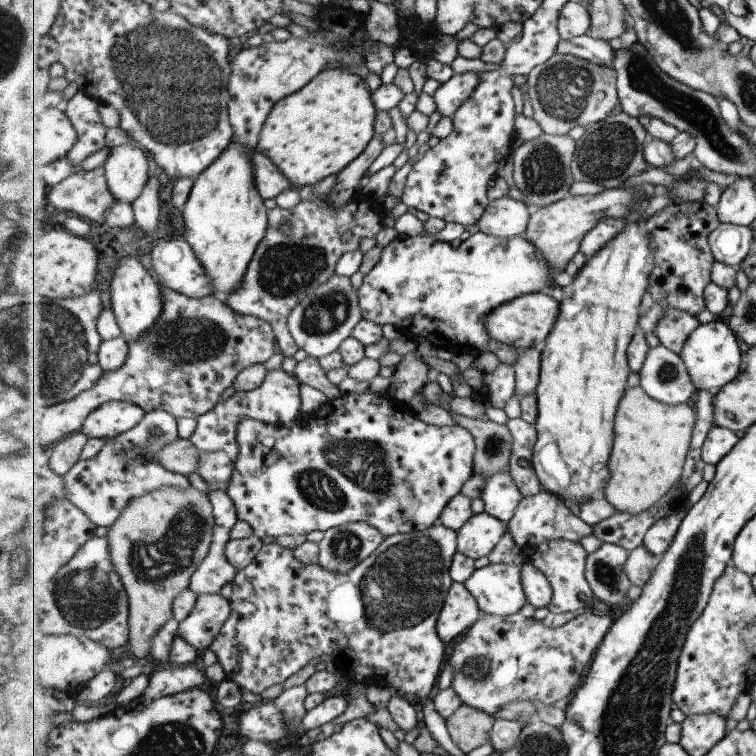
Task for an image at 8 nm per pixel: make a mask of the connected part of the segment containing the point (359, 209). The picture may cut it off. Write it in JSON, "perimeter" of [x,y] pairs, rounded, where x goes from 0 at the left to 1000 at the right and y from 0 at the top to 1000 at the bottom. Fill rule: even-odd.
{"perimeter":[[[405,245],[397,249],[396,255],[397,267],[390,274],[381,278],[364,274],[354,280],[356,303],[353,304],[352,315],[348,315],[347,324],[343,325],[337,343],[332,347],[325,366],[321,368],[321,378],[316,378],[316,384],[303,389],[303,394],[298,397],[316,415],[340,418],[340,421],[356,426],[362,433],[368,464],[374,471],[386,474],[388,468],[396,463],[394,454],[389,450],[382,431],[384,417],[388,410],[406,392],[415,389],[427,376],[433,376],[440,368],[444,362],[447,348],[459,333],[475,331],[475,320],[480,315],[495,315],[495,312],[501,310],[501,304],[508,302],[507,272],[500,272],[500,269],[481,254],[481,249],[476,250],[459,270],[454,270],[454,275],[433,267],[430,258],[415,258],[414,245]],[[374,294],[385,296],[385,302],[388,302],[385,310],[377,310],[372,304]],[[459,307],[467,307],[467,315],[462,320],[454,320],[454,312]]]}

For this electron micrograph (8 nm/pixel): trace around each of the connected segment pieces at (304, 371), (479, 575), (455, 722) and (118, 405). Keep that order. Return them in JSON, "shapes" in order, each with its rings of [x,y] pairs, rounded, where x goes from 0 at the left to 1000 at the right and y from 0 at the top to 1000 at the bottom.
{"shapes":[[[[403,472],[390,484],[389,495],[402,511],[403,508],[425,516],[437,528],[446,528],[454,521],[448,517],[446,509],[440,509],[434,500],[434,492],[422,481],[422,475],[415,472]]],[[[651,745],[631,753],[614,775],[628,788],[638,812],[673,815],[697,799],[690,758],[692,747]]],[[[612,931],[590,955],[599,981],[618,999],[623,992],[648,981],[656,952],[642,939]]],[[[148,530],[119,549],[108,571],[118,579],[149,581],[179,567],[193,552],[193,544],[181,534]]]]}

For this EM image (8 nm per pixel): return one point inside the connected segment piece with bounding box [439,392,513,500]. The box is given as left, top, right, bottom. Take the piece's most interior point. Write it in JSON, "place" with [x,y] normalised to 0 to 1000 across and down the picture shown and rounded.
{"place":[653,585]}

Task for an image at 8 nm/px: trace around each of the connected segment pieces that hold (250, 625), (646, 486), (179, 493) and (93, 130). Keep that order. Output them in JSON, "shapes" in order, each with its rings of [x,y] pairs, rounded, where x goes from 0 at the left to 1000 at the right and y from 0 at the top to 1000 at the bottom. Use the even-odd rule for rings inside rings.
{"shapes":[[[[583,688],[575,690],[570,700],[546,701],[542,706],[529,705],[509,710],[496,730],[485,741],[480,741],[472,751],[467,751],[464,757],[440,757],[425,746],[402,746],[390,735],[389,728],[374,725],[374,722],[364,718],[349,721],[336,743],[332,743],[327,751],[319,753],[315,763],[311,765],[307,774],[308,783],[303,792],[306,813],[303,820],[298,823],[292,839],[287,841],[287,847],[279,852],[276,858],[287,865],[290,877],[298,886],[299,898],[308,899],[319,911],[341,919],[352,917],[354,911],[358,911],[358,907],[373,905],[380,897],[393,892],[405,878],[419,877],[429,865],[440,869],[448,889],[456,893],[462,902],[501,907],[515,902],[515,907],[532,913],[536,918],[549,918],[557,929],[561,929],[566,922],[571,922],[577,914],[581,894],[585,892],[583,884],[589,876],[589,865],[591,865],[587,849],[581,844],[579,821],[601,772],[597,751],[604,730],[606,704],[589,696],[589,693],[583,693]]],[[[848,508],[839,513],[831,513],[817,538],[817,552],[813,556],[813,589],[807,604],[808,634],[796,656],[806,661],[816,672],[816,677],[829,680],[848,680],[853,675],[861,675],[898,639],[909,606],[913,604],[914,587],[917,585],[917,566],[919,566],[922,548],[917,536],[885,534],[872,532],[861,526]]],[[[218,643],[216,647],[202,648],[200,652],[176,659],[176,661],[168,667],[168,673],[163,675],[163,680],[160,680],[160,685],[156,687],[156,690],[152,690],[151,696],[144,696],[144,704],[142,704],[139,712],[142,712],[147,720],[147,743],[149,743],[149,749],[152,749],[152,757],[155,757],[157,765],[161,766],[163,775],[167,776],[167,784],[171,792],[171,860],[183,873],[202,872],[200,865],[200,860],[202,860],[202,844],[205,839],[210,837],[210,833],[216,832],[216,825],[218,825],[221,820],[230,817],[229,796],[231,796],[231,791],[235,791],[237,786],[242,784],[242,780],[251,778],[257,759],[278,733],[279,722],[283,720],[286,710],[283,698],[283,671],[282,664],[279,664],[278,653],[261,648],[261,646],[255,643],[250,643],[247,648],[242,648],[242,646],[237,646],[237,643]]],[[[101,118],[91,126],[86,138],[86,148],[103,177],[97,198],[87,209],[99,220],[107,220],[118,206],[140,196],[142,167],[136,164],[134,151],[128,146],[130,134],[118,124]]]]}

